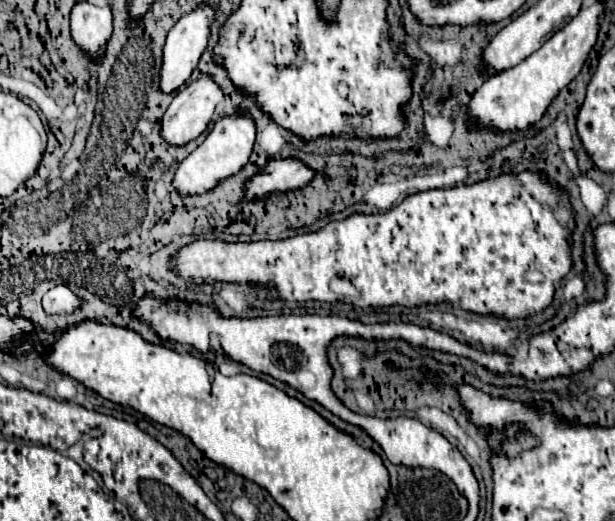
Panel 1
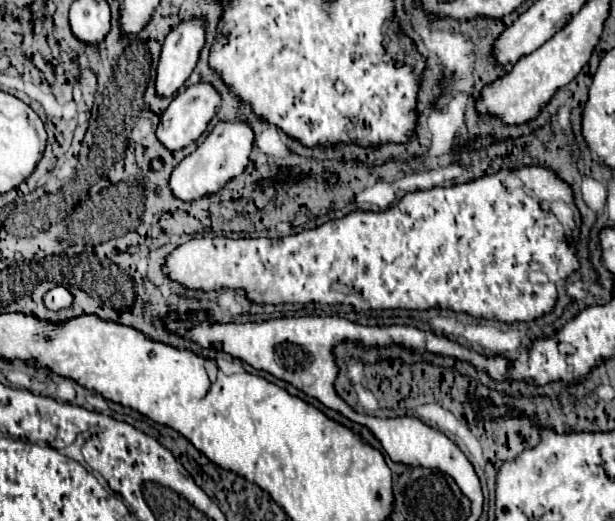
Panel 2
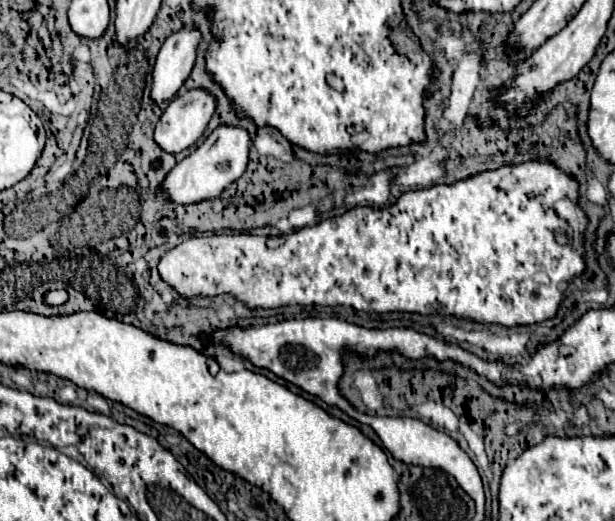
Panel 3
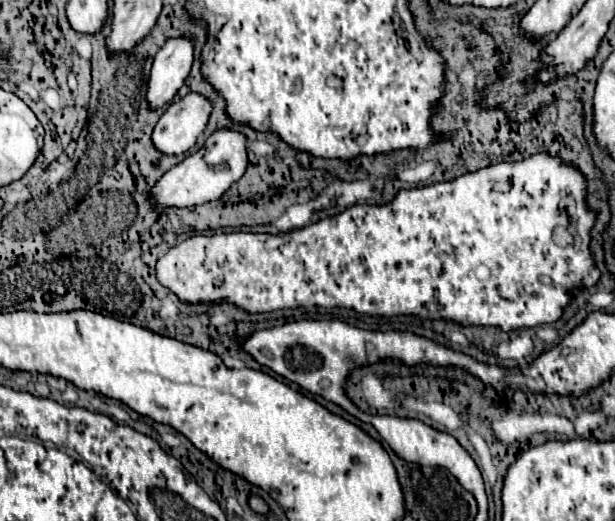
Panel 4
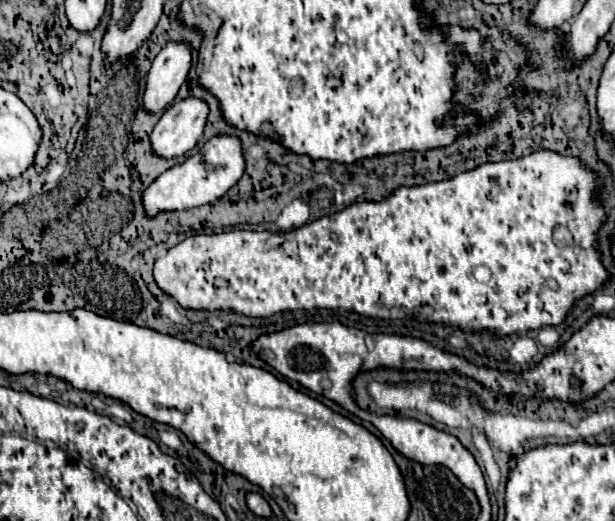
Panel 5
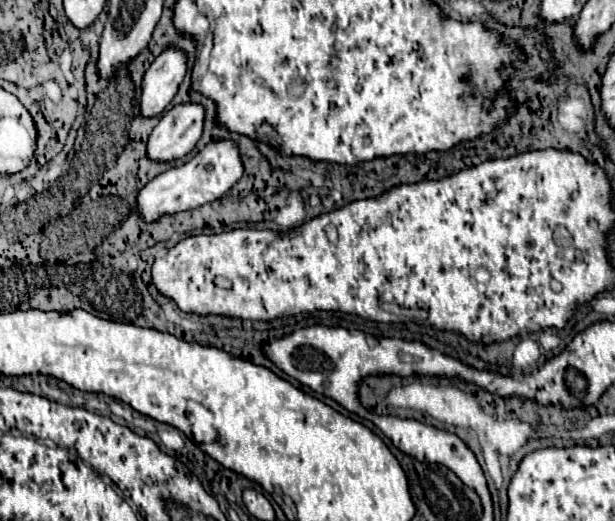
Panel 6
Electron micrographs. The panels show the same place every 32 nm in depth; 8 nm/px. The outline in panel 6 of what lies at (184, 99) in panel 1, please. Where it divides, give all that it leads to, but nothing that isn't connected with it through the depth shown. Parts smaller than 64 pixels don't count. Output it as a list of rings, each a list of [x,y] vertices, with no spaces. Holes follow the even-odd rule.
[[[180,104],[166,110],[148,138],[148,158],[172,162],[184,158],[200,140],[204,108],[200,104]]]

